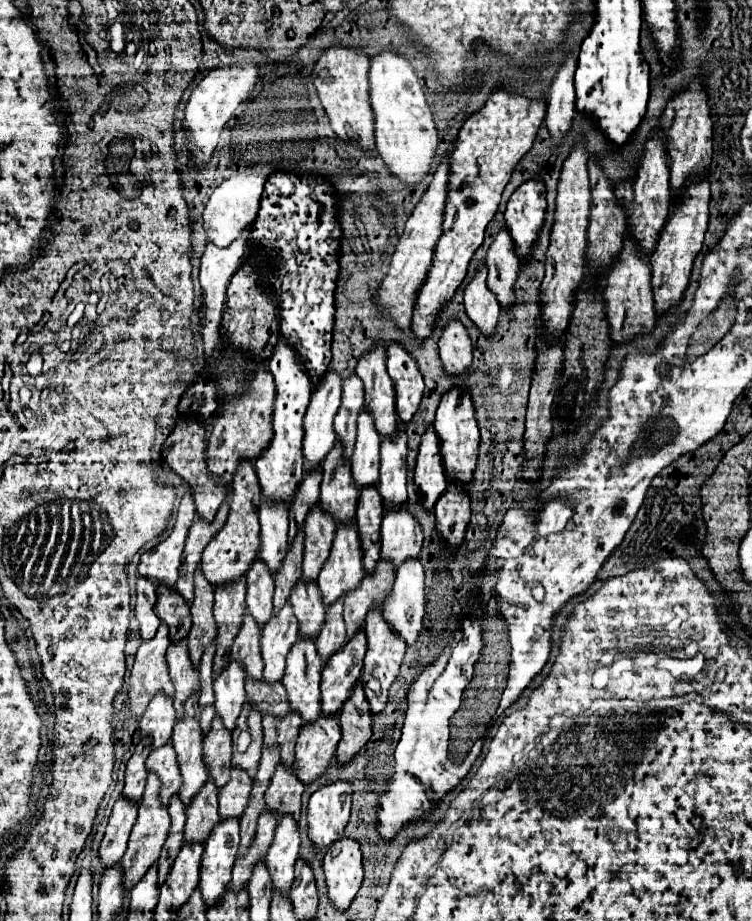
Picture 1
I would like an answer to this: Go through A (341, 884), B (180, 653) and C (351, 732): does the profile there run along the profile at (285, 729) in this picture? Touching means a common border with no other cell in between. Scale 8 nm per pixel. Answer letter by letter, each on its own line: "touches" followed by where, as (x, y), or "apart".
A: apart
B: apart
C: apart

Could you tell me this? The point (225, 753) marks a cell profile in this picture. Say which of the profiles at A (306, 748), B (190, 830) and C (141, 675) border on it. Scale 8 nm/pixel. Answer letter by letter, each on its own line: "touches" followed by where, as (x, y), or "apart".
A: apart
B: touches (214, 782)
C: apart

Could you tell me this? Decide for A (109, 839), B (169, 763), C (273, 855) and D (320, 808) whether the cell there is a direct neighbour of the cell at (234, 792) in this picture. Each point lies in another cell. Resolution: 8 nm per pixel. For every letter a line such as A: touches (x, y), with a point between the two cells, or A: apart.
A: apart
B: apart
C: apart
D: apart

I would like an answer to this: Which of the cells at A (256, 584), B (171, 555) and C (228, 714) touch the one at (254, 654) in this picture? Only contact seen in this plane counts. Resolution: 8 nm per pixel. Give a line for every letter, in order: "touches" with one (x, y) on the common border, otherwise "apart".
A: touches (253, 618)
B: apart
C: touches (239, 663)

